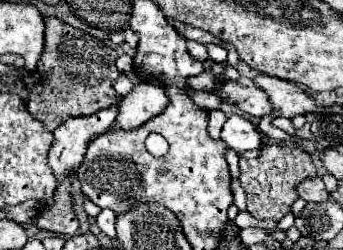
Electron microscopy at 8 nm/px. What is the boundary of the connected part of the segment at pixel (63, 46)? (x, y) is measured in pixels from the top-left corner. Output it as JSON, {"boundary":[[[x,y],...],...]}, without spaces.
{"boundary":[[[55,17],[45,19],[45,51],[37,63],[37,69],[47,73],[45,83],[31,93],[27,107],[37,119],[43,119],[51,131],[55,131],[63,121],[71,117],[87,117],[101,109],[111,107],[119,99],[115,91],[115,81],[119,71],[115,69],[117,51],[107,47],[97,37],[75,29]]]}

